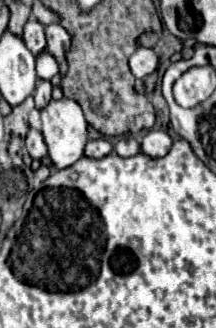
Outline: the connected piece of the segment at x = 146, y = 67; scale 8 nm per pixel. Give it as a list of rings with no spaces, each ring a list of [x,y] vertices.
[[[140,47],[140,49],[130,57],[130,69],[132,69],[132,73],[134,73],[138,79],[154,73],[156,67],[158,67],[158,55],[156,55],[152,49]]]

